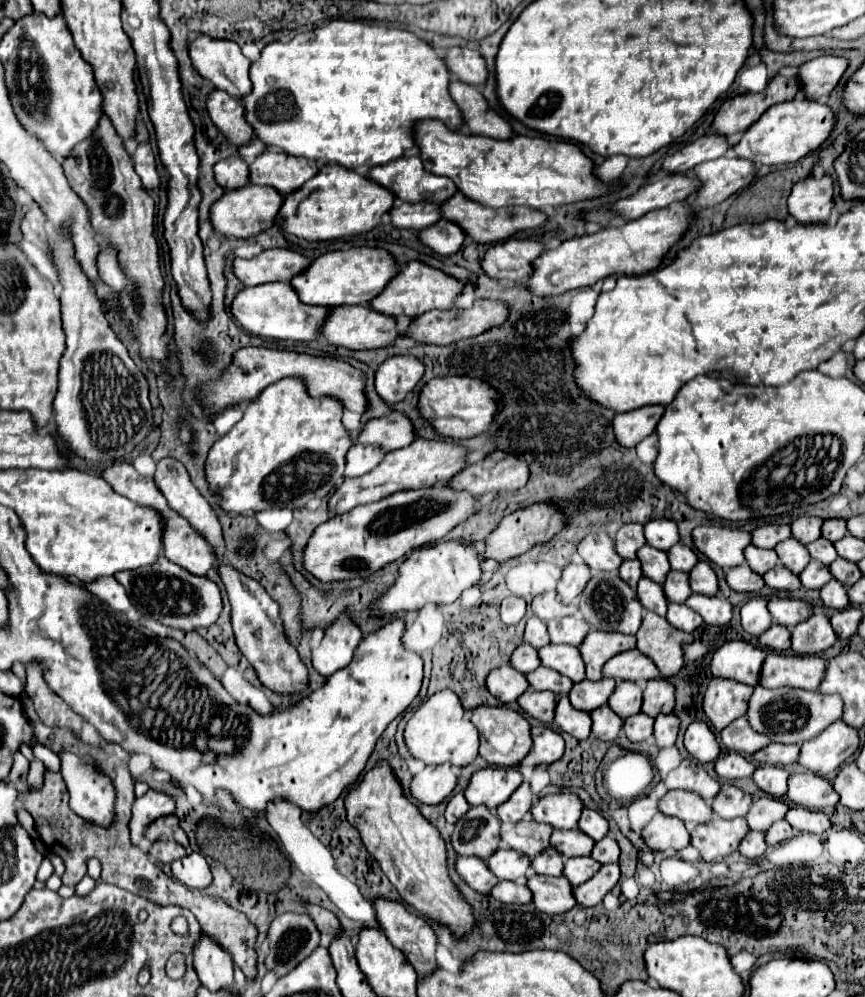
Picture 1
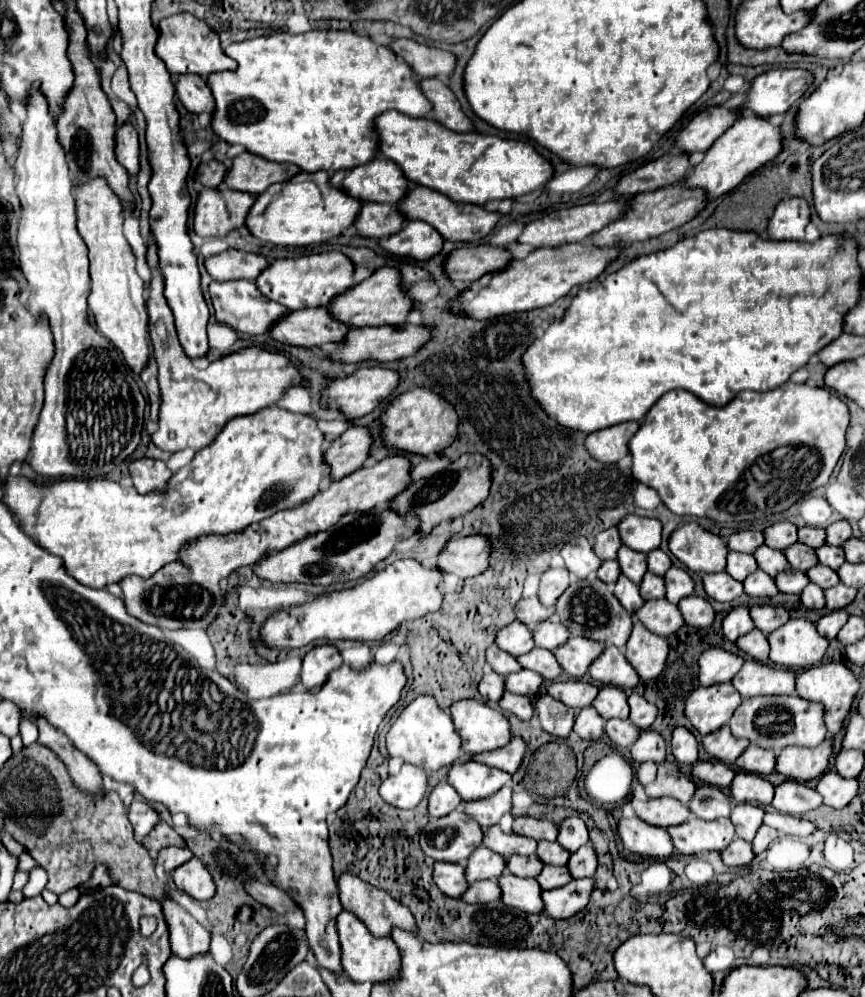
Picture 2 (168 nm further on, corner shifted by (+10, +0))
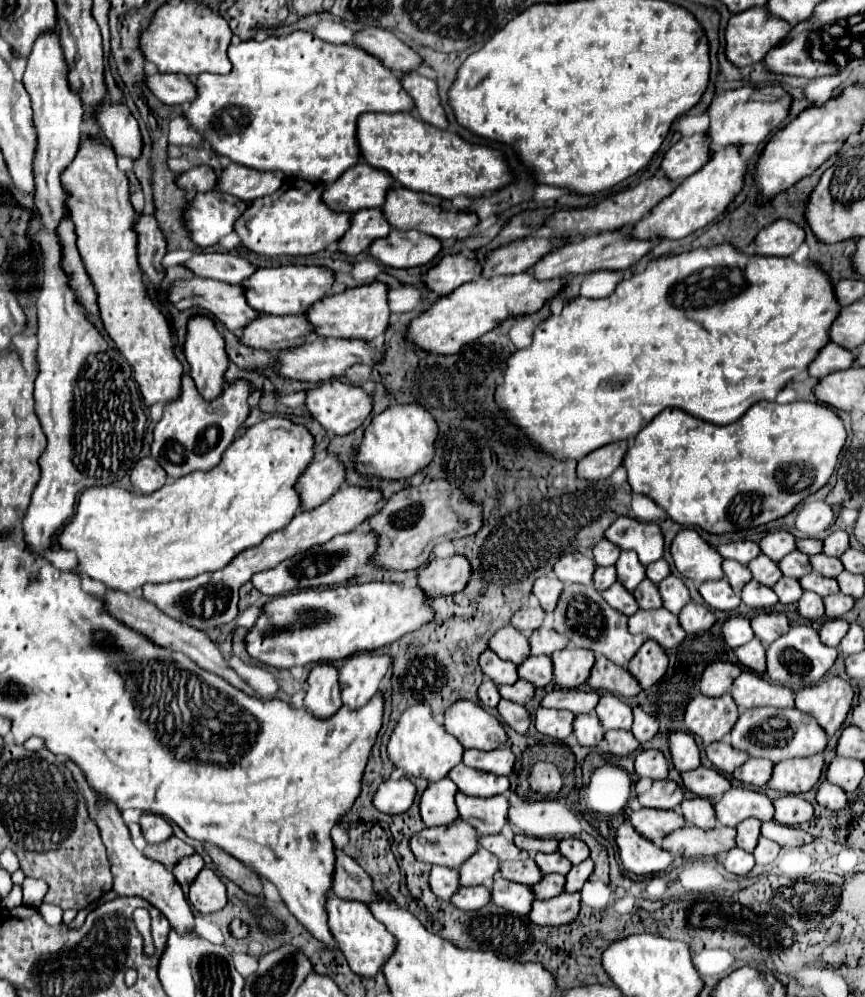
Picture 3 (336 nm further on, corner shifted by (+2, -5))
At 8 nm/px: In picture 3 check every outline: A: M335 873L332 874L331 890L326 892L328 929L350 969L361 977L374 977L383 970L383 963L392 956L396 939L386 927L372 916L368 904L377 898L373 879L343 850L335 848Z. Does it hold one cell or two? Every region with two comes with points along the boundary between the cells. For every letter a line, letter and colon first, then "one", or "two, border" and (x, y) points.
A: two, border (330, 891), (343, 899), (359, 900), (367, 904)

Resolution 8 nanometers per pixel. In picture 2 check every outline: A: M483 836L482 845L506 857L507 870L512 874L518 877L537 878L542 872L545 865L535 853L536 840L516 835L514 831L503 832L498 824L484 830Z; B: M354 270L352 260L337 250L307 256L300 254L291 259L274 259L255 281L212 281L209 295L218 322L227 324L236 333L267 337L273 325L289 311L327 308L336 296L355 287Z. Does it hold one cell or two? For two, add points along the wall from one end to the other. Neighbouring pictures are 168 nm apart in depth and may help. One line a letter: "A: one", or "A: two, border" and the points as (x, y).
A: two, border (535, 853), (529, 855), (516, 853), (507, 859)
B: two, border (255, 281), (255, 285), (265, 295), (282, 303), (289, 310)

